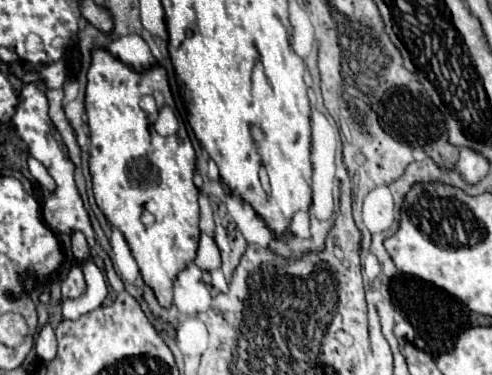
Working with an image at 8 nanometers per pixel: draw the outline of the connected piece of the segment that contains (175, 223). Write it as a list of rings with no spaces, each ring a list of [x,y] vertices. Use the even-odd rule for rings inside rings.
[[[105,48],[91,50],[91,66],[87,72],[87,94],[85,94],[85,112],[89,124],[89,170],[93,176],[93,192],[99,208],[105,218],[119,226],[127,244],[131,246],[133,258],[139,264],[143,280],[153,288],[161,306],[169,306],[173,302],[173,280],[189,262],[193,262],[197,244],[199,244],[199,190],[193,184],[193,168],[195,168],[195,148],[189,140],[187,128],[181,126],[175,136],[159,136],[153,130],[153,114],[147,114],[139,108],[139,100],[143,96],[153,96],[159,106],[169,104],[175,106],[165,68],[153,64],[145,70],[133,70],[129,64],[115,58]],[[149,210],[155,216],[155,224],[151,228],[143,226],[141,212]]]

